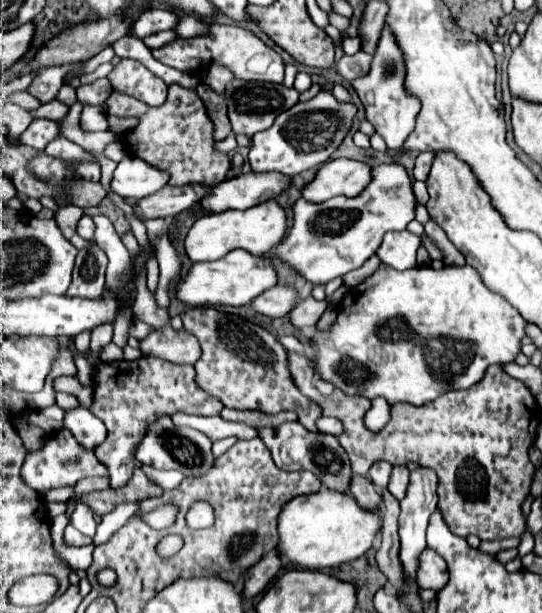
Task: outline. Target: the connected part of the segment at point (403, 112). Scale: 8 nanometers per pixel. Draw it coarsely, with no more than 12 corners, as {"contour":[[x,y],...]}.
{"contour":[[386,28],[372,70],[352,82],[392,152],[420,112],[404,90],[402,52]]}

